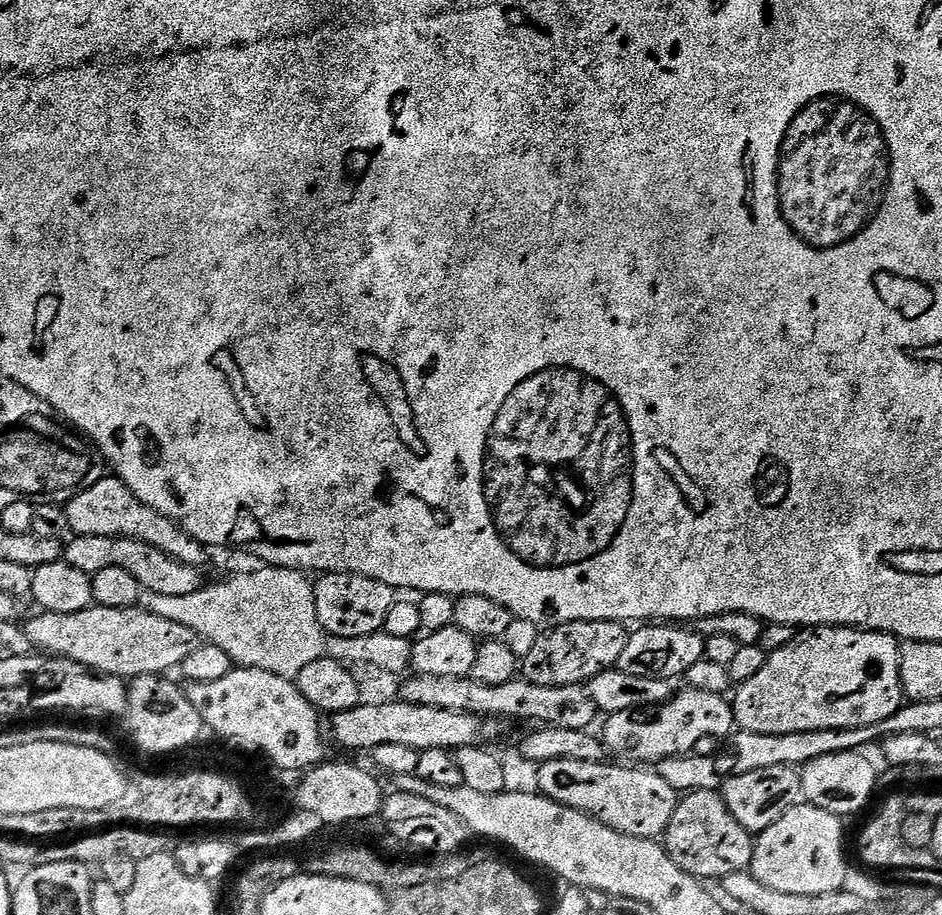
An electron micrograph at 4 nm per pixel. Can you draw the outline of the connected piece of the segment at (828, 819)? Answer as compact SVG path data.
M802 800L790 805L771 826L757 833L753 841L753 858L748 869L749 873L760 884L784 894L810 895L841 890L846 874L850 871L850 864L847 864L844 854L842 824L843 819L835 812L817 804L809 804Z

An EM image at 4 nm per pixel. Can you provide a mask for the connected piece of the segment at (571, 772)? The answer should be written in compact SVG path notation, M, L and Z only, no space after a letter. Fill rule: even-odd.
M550 759L537 767L536 786L550 799L585 811L624 835L655 840L663 837L679 804L679 791L674 790L655 769L612 763Z

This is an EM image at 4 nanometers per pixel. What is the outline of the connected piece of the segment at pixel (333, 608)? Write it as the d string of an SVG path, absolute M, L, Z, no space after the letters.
M329 572L321 575L314 587L318 622L330 634L340 635L342 638L356 638L383 629L386 614L398 598L397 593L386 582L378 582L374 578L359 576L353 572Z

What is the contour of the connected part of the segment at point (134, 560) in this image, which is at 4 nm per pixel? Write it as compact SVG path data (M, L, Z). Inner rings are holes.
M76 536L66 544L62 556L68 565L89 574L120 568L134 577L141 589L163 596L194 594L202 587L201 569L197 565L183 564L180 560L166 555L162 550L129 536Z

